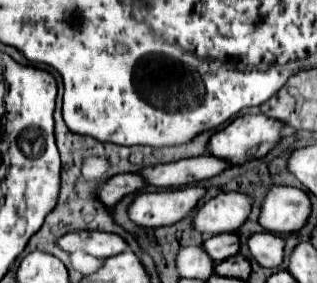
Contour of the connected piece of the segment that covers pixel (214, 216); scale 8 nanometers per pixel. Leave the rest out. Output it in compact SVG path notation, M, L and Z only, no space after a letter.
M239 191L219 193L209 199L197 213L193 225L203 237L211 237L217 233L237 231L249 217L253 207L253 197Z

